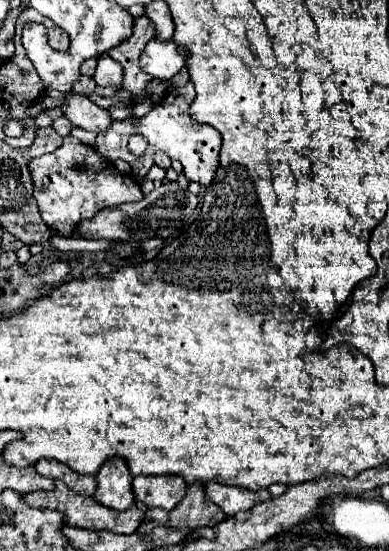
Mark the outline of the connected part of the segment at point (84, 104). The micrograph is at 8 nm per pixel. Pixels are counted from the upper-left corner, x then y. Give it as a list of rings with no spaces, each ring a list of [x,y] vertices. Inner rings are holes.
[[[69,95],[65,99],[63,113],[75,127],[93,133],[101,133],[109,129],[109,123],[113,121],[107,109],[97,107],[95,103],[91,103],[87,97],[81,95]]]

